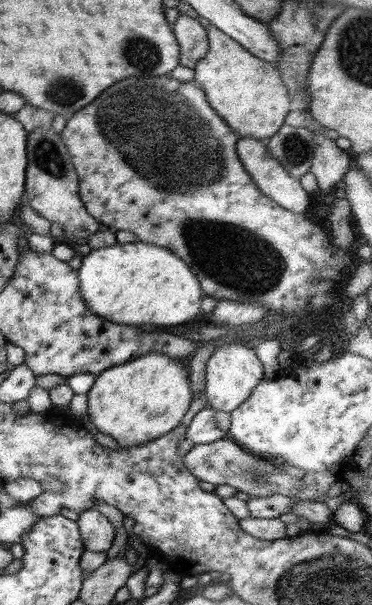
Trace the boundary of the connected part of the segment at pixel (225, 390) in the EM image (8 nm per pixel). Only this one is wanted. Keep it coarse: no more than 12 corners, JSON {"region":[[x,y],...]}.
{"region":[[219,344],[206,362],[207,406],[236,410],[264,378],[255,350]]}

